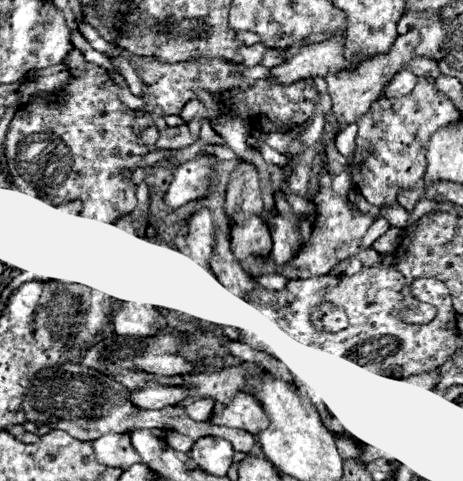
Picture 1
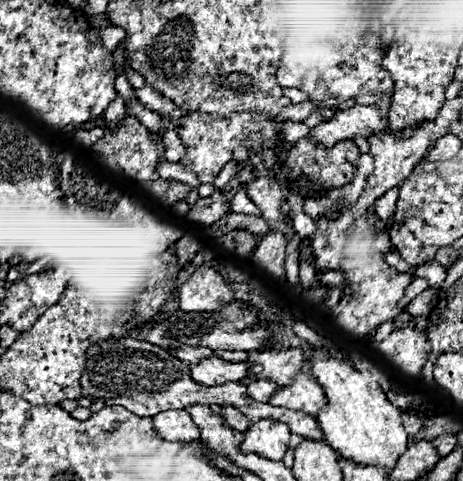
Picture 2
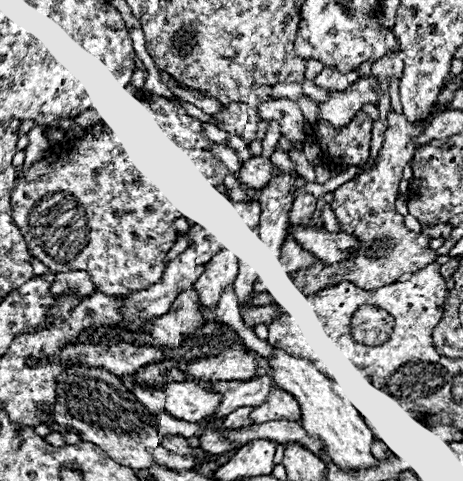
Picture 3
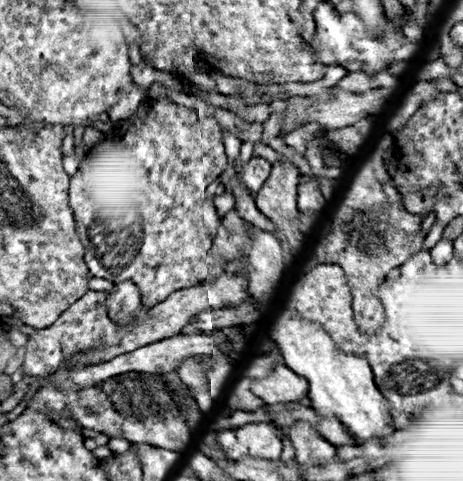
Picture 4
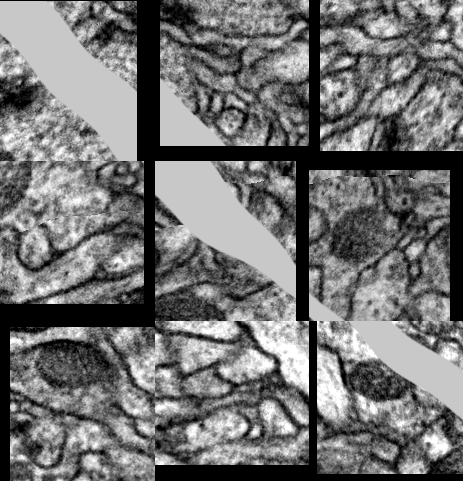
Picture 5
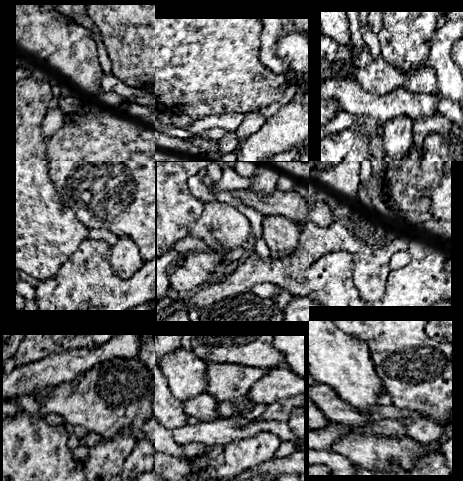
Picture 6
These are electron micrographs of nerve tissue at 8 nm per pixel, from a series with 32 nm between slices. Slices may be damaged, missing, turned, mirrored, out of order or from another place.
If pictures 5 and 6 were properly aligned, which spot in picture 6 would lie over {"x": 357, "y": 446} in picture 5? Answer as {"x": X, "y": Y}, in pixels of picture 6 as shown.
{"x": 394, "y": 432}

